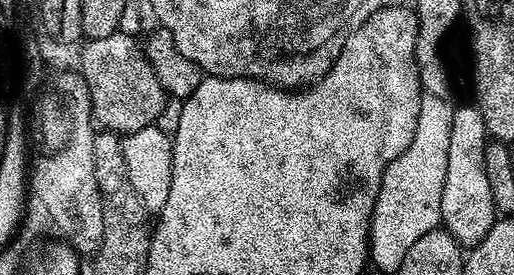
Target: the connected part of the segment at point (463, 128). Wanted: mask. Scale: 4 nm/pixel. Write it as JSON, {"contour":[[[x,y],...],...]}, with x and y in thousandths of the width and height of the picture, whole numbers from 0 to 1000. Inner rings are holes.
{"contour":[[[911,371],[885,396],[875,444],[875,549],[870,553],[866,673],[860,676],[856,815],[901,891],[918,905],[953,851],[969,796],[961,720],[953,705],[953,658],[946,647],[942,531],[951,505],[946,444],[924,375]]]}

